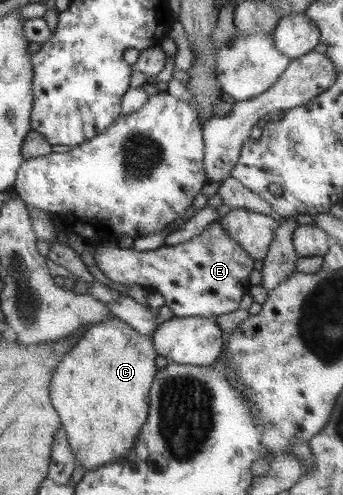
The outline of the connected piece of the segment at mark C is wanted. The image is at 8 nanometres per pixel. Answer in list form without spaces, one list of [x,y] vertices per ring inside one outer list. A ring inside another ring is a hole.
[[[113,316],[105,322],[90,324],[83,336],[75,342],[75,348],[61,358],[51,379],[50,397],[57,410],[67,442],[85,472],[99,468],[103,464],[125,459],[133,450],[133,444],[147,420],[150,404],[150,390],[157,375],[155,352],[150,335],[139,334],[124,320]]]

